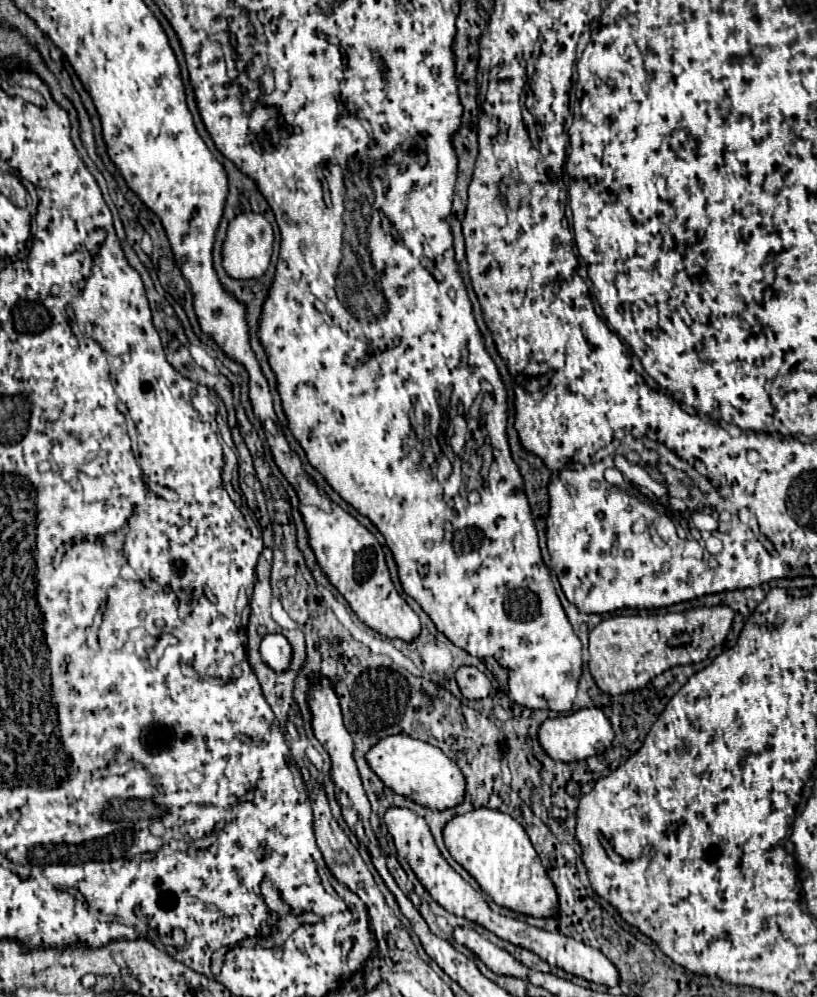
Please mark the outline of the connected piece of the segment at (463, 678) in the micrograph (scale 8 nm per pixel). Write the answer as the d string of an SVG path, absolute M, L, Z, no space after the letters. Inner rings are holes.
M461 666L459 668L459 682L457 684L461 688L461 694L469 700L487 698L491 692L489 678L473 666Z

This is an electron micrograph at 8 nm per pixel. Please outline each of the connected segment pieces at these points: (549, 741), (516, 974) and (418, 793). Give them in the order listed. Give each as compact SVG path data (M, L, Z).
M581 708L573 714L557 716L557 718L547 718L539 726L539 744L541 748L553 758L561 762L575 762L575 760L585 760L589 756L597 756L605 752L611 742L613 742L613 728L607 716L599 708Z
M455 928L453 936L455 936L455 940L459 944L463 944L465 948L469 948L495 974L527 980L529 968L521 966L509 952L497 948L495 944L491 944L489 940L485 940L483 936L479 936L475 930L471 930L471 928Z
M403 734L389 736L381 740L377 746L373 746L373 750L369 750L367 762L387 788L419 806L431 810L449 810L463 802L465 796L463 772L445 752L423 740L415 740Z

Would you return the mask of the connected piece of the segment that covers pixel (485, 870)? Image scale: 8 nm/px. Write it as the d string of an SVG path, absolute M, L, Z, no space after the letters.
M481 808L453 818L443 830L451 856L477 880L481 890L503 908L533 918L559 918L559 902L527 832L505 812Z

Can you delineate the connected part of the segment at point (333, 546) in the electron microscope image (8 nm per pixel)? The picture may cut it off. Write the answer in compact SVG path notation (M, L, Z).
M331 504L329 512L321 512L317 506L301 506L299 510L303 514L309 532L309 544L317 556L319 566L327 574L329 582L345 596L357 618L371 630L379 632L381 636L401 638L405 642L417 638L419 616L395 590L385 564L383 548L377 542L377 538L363 524L359 524L347 510L341 510L337 504Z

